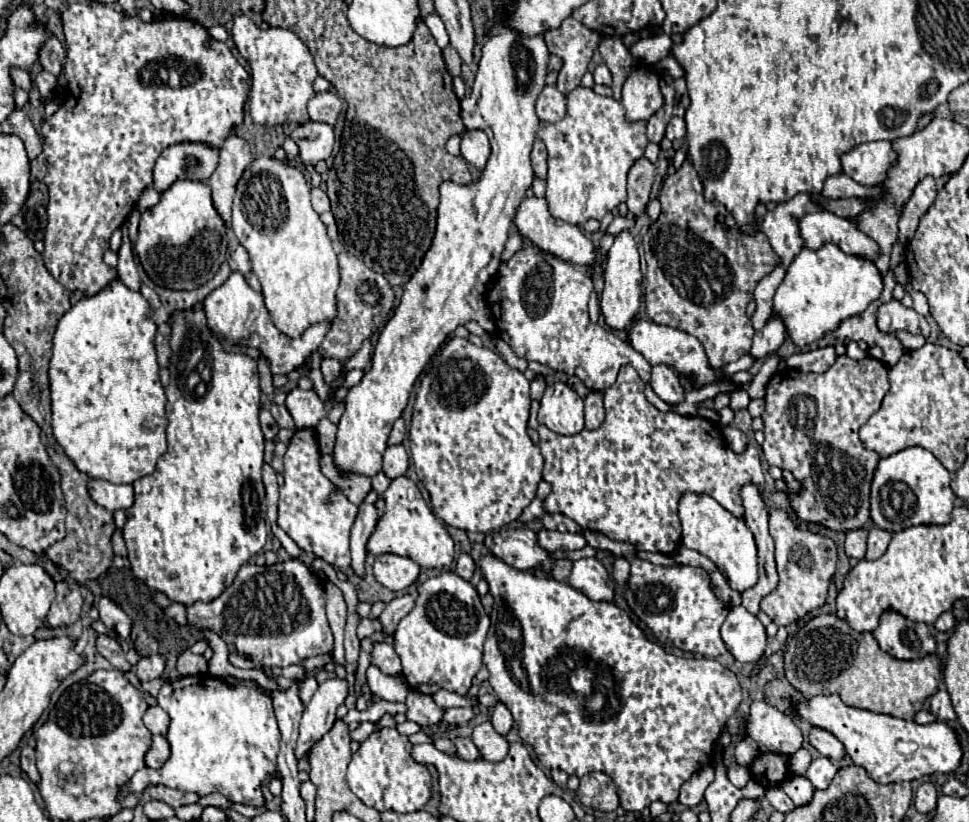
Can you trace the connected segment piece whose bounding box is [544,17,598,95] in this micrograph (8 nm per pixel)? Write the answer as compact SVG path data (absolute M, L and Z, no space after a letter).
M568 17L558 29L546 31L544 41L550 55L558 55L562 59L556 87L566 95L580 85L584 73L588 71L594 49L598 45L598 33Z

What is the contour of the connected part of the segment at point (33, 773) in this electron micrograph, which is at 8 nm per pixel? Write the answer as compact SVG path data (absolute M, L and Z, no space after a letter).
M22 747L22 755L20 755L20 759L22 759L22 771L26 771L28 773L28 777L30 777L30 781L34 781L34 783L38 783L40 781L40 773L38 773L38 769L36 769L36 757L34 757L34 749L32 747Z

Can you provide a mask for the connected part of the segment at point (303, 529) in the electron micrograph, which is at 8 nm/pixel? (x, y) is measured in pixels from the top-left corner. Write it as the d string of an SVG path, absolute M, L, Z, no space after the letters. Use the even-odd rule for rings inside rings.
M298 429L290 439L284 455L284 485L280 487L278 525L294 543L316 557L328 561L336 569L350 567L350 529L356 521L358 507L352 505L336 485L320 471L320 445L314 429Z

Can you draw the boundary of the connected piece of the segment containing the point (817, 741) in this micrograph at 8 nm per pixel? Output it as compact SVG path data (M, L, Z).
M814 727L810 731L810 743L816 747L816 751L822 755L822 757L828 757L832 761L842 761L846 757L846 751L844 751L844 745L828 731L824 729L818 729Z

